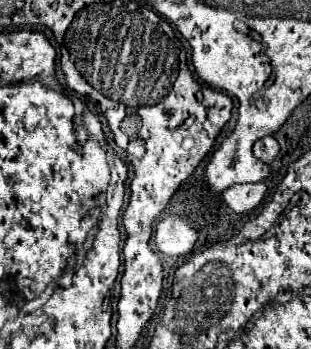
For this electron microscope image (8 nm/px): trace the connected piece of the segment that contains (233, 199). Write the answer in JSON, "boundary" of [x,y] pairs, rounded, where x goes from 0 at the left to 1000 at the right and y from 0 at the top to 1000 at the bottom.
{"boundary":[[[759,527],[727,544],[727,585],[765,613],[797,607],[836,585],[849,550],[849,527]]]}

